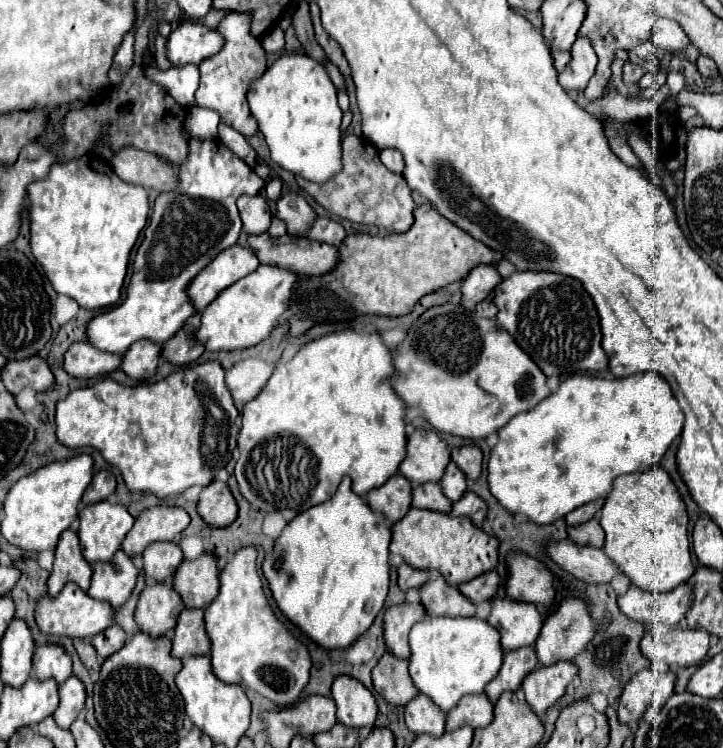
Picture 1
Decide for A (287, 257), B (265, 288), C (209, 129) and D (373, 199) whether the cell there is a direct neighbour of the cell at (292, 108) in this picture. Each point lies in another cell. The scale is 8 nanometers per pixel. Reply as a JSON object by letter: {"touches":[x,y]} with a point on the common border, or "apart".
{"A":"apart","B":"apart","C":"apart","D":{"touches":[333,176]}}

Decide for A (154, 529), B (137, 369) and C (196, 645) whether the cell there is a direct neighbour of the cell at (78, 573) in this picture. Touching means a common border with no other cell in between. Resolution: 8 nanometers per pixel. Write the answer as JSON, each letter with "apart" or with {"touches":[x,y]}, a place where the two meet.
{"A":"apart","B":"apart","C":"apart"}

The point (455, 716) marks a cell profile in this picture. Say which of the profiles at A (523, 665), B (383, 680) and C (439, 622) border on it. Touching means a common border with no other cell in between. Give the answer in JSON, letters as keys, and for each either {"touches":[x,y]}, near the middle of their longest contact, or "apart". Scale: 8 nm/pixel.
{"A":{"touches":[488,698]},"B":"apart","C":{"touches":[464,695]}}

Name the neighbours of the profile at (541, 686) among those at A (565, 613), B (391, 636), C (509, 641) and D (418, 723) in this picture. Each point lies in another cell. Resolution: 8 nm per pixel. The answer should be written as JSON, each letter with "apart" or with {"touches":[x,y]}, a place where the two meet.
{"A":{"touches":[555,662]},"B":"apart","C":"apart","D":"apart"}

